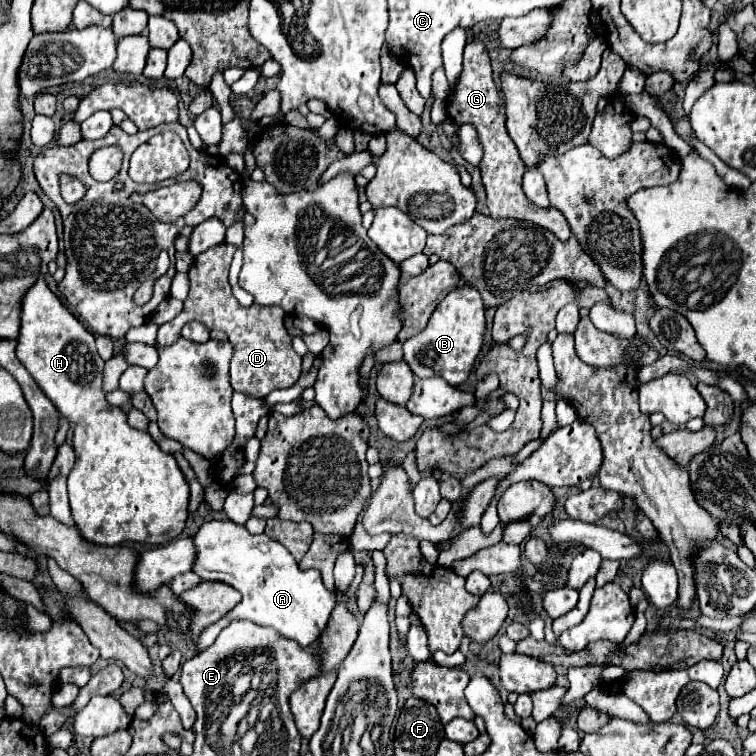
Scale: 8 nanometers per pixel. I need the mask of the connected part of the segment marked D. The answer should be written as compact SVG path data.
M220 243L218 247L210 247L208 251L204 251L202 255L196 257L196 261L190 269L190 295L184 301L184 309L180 315L176 315L172 321L164 323L158 329L156 343L158 343L158 347L168 347L170 343L176 343L180 339L180 327L184 323L190 323L190 321L200 321L208 329L224 331L228 335L230 343L234 345L234 357L230 361L230 379L232 379L234 391L240 391L240 393L246 393L250 397L260 399L274 389L288 389L298 381L298 377L300 377L300 355L292 349L290 335L284 327L284 311L280 307L262 307L262 305L242 307L236 301L236 297L232 295L232 287L228 283L228 269L230 269L230 263L232 263L236 249L238 249L236 245Z

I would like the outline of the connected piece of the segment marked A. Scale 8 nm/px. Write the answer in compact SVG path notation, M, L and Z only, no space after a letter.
M212 519L194 535L198 559L194 569L204 581L222 581L242 593L242 601L226 616L210 625L194 643L196 653L208 648L219 633L233 620L254 621L256 625L274 627L282 637L296 641L302 647L312 645L324 631L328 617L336 605L338 591L324 587L322 575L316 569L302 571L292 553L272 541L268 535L252 535L244 525L228 519Z

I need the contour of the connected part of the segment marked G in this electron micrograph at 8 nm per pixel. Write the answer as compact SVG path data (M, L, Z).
M472 41L464 49L464 69L458 79L456 89L450 93L450 99L446 103L448 117L454 119L456 123L472 123L478 131L478 143L482 145L482 161L480 161L480 171L482 171L482 181L488 191L488 209L492 217L514 217L520 221L530 221L534 225L540 225L548 231L552 231L560 241L570 239L570 227L566 223L566 217L554 209L540 209L534 207L522 189L522 178L524 175L524 163L518 155L518 149L514 147L514 141L510 139L506 131L506 113L504 113L504 99L492 79L492 67L490 67L490 57L480 41Z

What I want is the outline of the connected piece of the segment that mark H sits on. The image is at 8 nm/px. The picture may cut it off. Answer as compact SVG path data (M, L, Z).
M38 279L34 287L24 295L20 315L20 337L16 355L28 373L34 377L44 395L54 403L62 417L74 427L72 447L76 451L74 469L68 475L70 509L80 535L98 545L120 545L120 543L148 543L164 545L176 539L188 517L188 487L182 477L174 455L164 453L156 441L128 425L126 413L106 401L102 389L104 361L96 351L94 335L60 303L60 299L48 289L44 279Z

